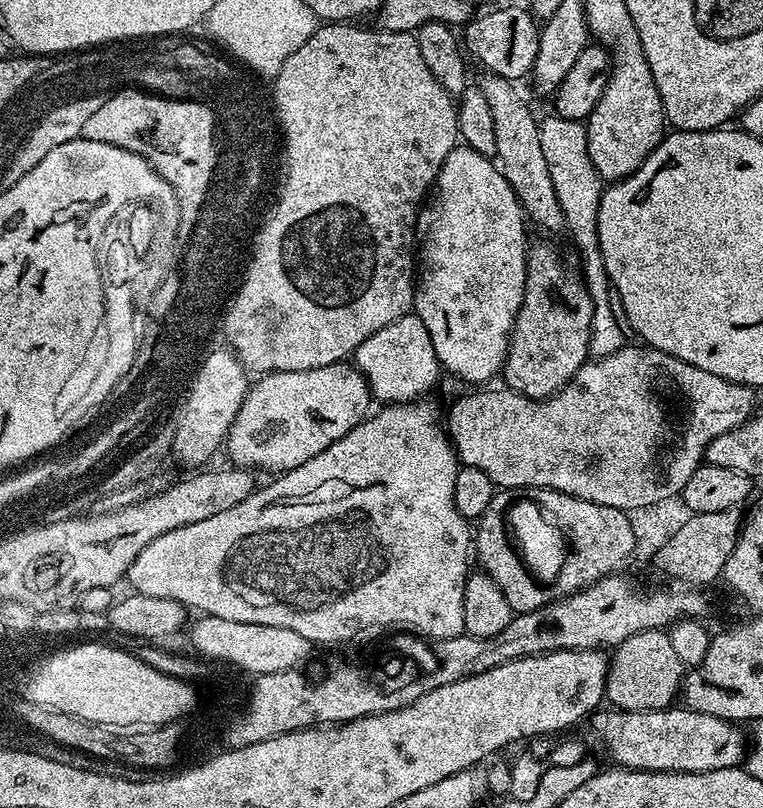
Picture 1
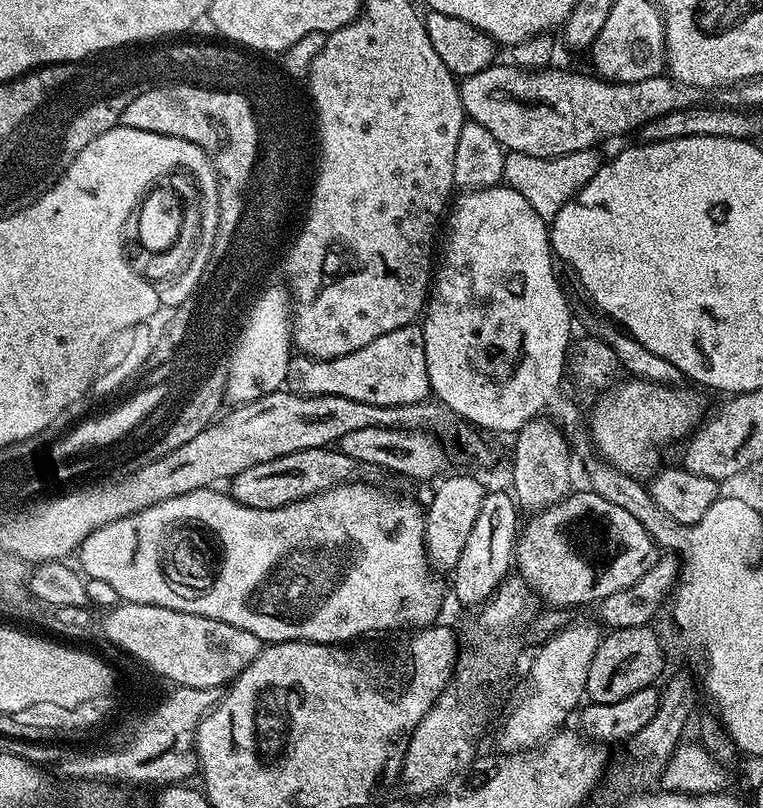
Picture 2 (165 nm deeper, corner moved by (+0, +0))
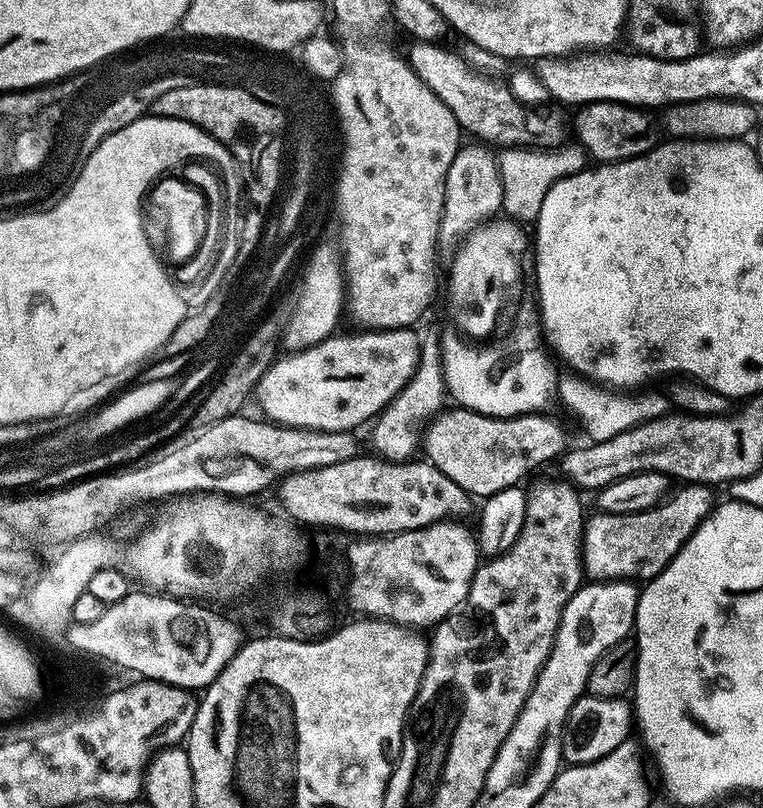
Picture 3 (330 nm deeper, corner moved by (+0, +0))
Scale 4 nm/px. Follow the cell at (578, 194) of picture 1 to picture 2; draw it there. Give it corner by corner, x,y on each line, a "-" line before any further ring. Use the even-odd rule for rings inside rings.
596,148
586,150
574,150
574,154
562,154
554,158
534,158
530,154
521,152
508,152
504,157
504,178
503,183
513,188
522,198
534,206
534,210
542,217
551,218
566,206
598,174
602,163

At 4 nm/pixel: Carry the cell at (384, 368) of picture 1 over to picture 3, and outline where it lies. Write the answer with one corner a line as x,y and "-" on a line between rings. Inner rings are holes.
412,328
356,331
360,332
352,332
349,336
330,335
309,348
301,348
275,359
262,374
254,391
254,400
264,411
261,413
274,424
318,432
352,432
359,424
367,425
379,416
380,411
404,389
406,382
410,382
420,361
422,340
415,336

